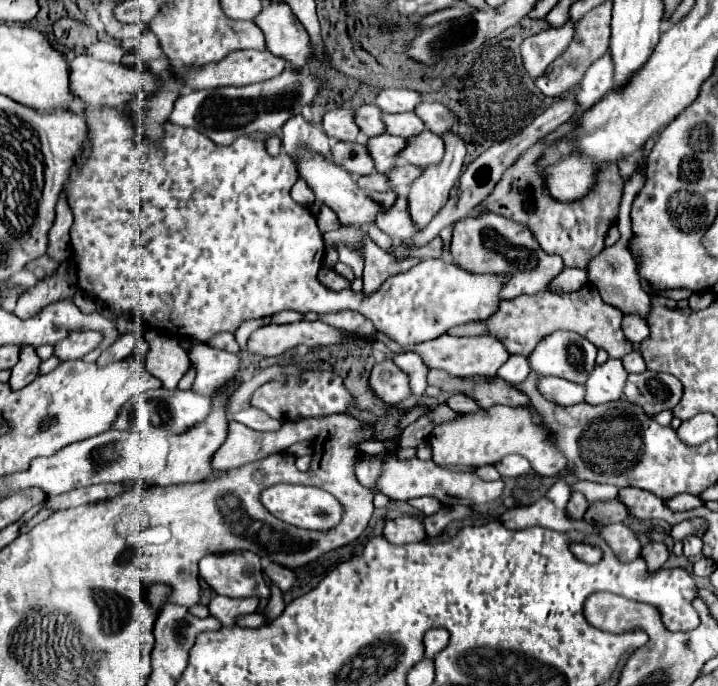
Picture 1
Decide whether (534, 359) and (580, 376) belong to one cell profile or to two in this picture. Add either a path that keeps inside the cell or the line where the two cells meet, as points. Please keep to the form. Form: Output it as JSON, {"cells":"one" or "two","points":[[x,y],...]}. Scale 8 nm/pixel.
{"cells":"one","points":[[558,361]]}

